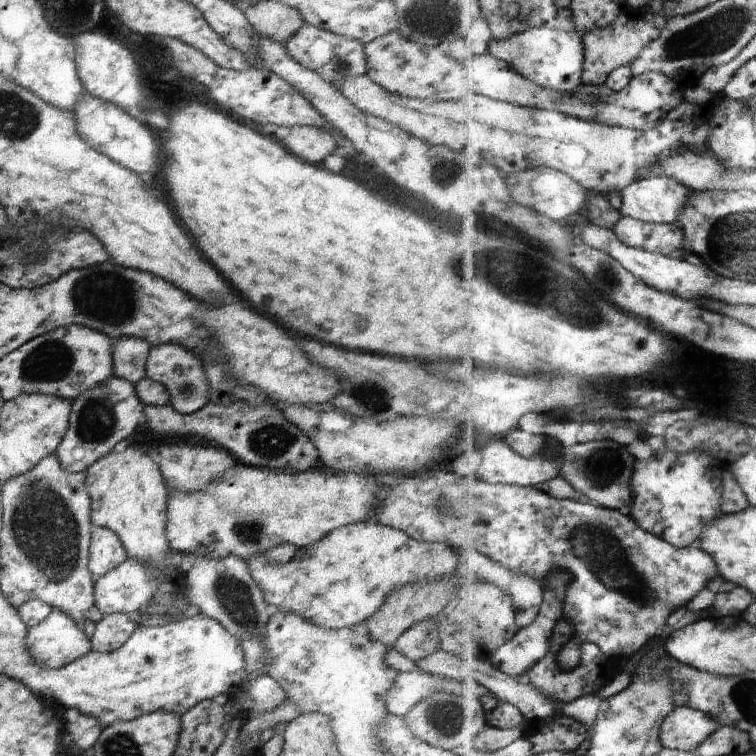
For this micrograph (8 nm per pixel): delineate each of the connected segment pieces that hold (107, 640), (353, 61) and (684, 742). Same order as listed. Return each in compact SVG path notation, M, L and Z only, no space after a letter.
M127 613L103 615L91 638L91 650L111 653L118 650L137 629L134 616Z
M304 23L285 44L289 58L315 72L328 84L334 85L347 78L356 78L367 74L368 65L364 45L358 40L349 39L324 29Z
M678 707L670 713L662 729L663 743L671 749L697 751L722 728L721 722L694 707Z

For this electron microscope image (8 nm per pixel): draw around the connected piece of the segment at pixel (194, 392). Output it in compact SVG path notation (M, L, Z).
M162 343L151 347L146 361L148 379L162 383L170 395L169 405L183 415L195 413L209 402L209 384L203 364L194 352L178 343Z

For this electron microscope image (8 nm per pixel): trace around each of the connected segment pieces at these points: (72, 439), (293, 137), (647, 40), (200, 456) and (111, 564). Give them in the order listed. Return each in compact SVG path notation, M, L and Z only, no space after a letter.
M112 376L85 390L72 401L69 429L55 450L60 466L69 473L84 473L99 458L110 453L118 442L134 432L142 418L143 407L135 384L118 377Z
M290 127L284 146L310 164L322 164L338 147L330 133L312 127Z
M644 12L644 16L632 16L622 14L614 26L600 28L598 32L592 32L584 38L586 51L586 72L584 76L586 85L606 85L610 75L626 65L632 65L647 48L660 38L660 34L666 30L668 20L662 16L654 16L652 12Z
M168 444L168 446L160 446L160 456L162 461L158 463L161 475L165 480L168 488L176 490L194 492L203 491L209 482L216 480L217 476L224 474L226 470L233 467L236 459L223 448L214 448L214 446L202 446L202 444L194 444L194 446L178 446L178 444Z
M104 527L91 531L88 568L95 578L120 566L129 556L118 535Z

